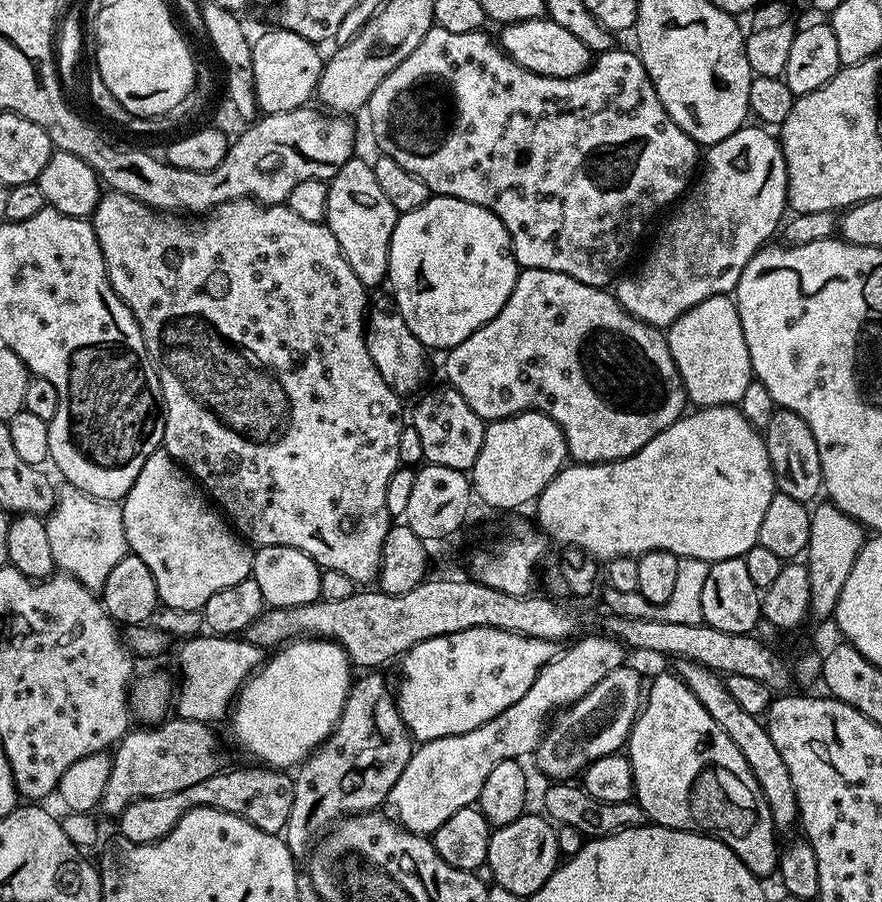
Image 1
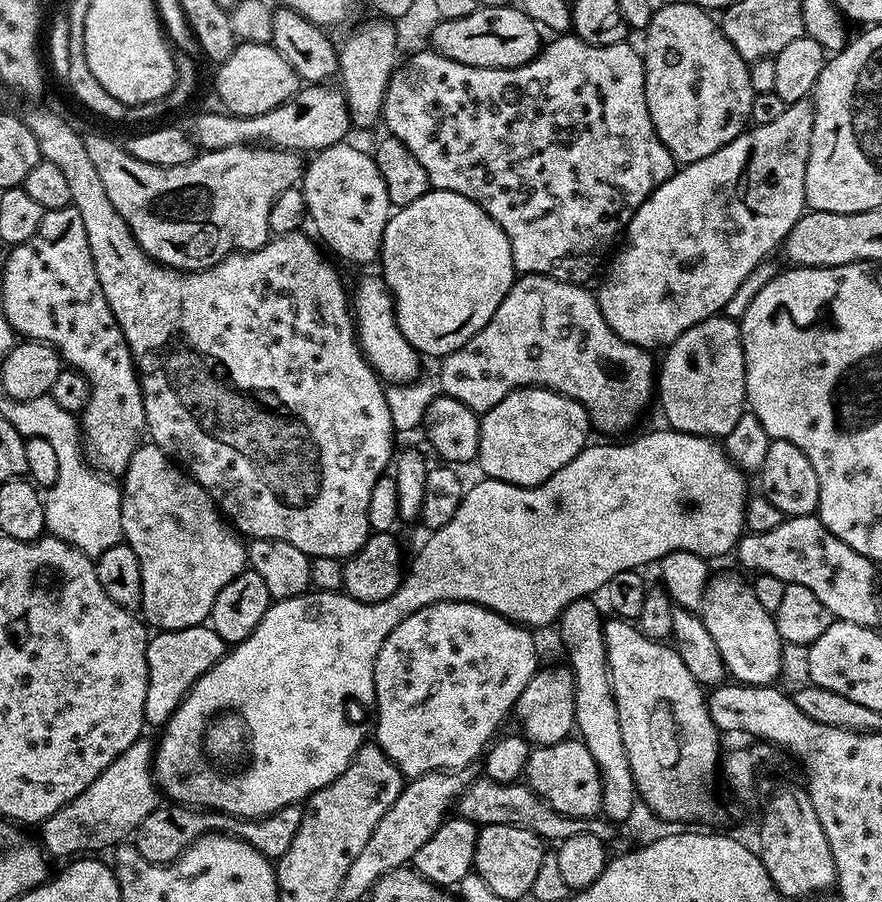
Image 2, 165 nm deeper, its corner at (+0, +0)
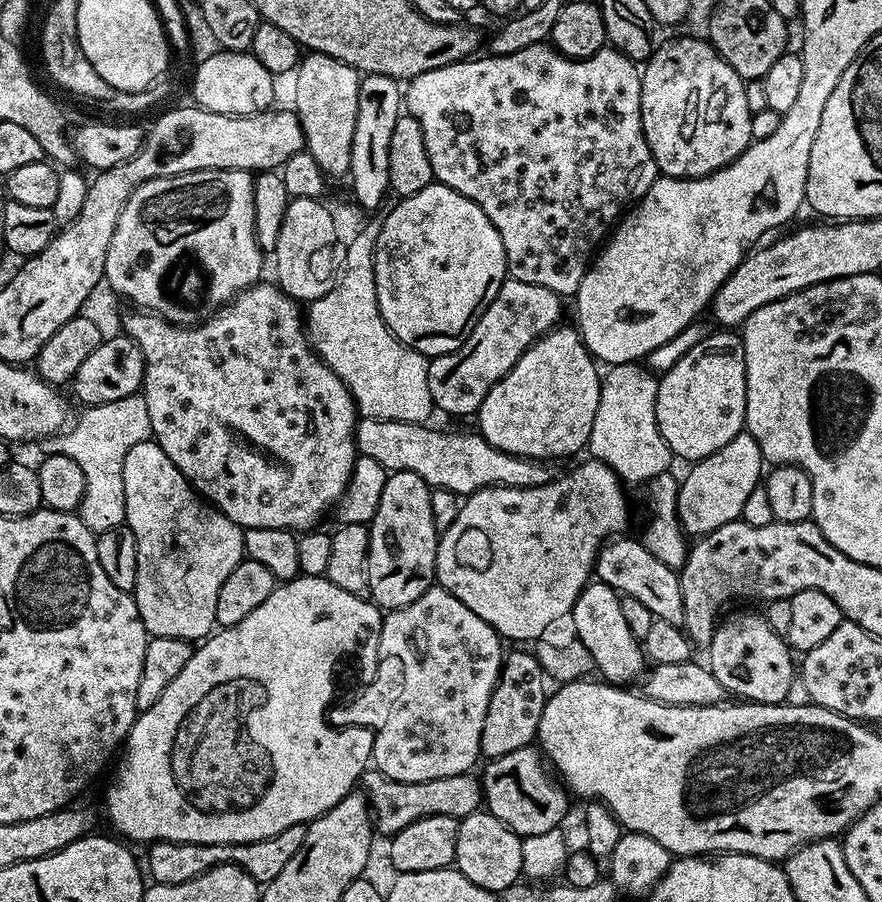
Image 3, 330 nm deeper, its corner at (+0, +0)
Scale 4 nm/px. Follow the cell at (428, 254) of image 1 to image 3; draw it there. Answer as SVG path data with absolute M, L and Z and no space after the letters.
M433 182L426 190L395 202L384 216L374 254L378 310L389 330L406 346L427 358L450 354L466 342L478 318L486 314L486 306L494 302L494 294L509 279L502 238L478 205L445 184Z

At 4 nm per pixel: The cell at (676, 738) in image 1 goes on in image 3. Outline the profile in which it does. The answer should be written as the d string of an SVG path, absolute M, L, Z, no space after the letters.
M589 582L578 594L578 602L574 602L571 614L578 636L593 656L595 671L609 684L628 686L631 680L639 681L645 675L646 657L641 641L630 630L622 614L620 597L609 584Z

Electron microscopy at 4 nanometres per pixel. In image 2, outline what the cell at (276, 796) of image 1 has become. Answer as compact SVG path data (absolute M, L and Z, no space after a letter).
M164 802L136 827L134 843L138 854L142 854L146 862L169 864L177 860L199 836L205 836L208 832L217 832L233 836L254 846L254 850L258 850L275 862L282 854L286 854L286 850L290 850L290 842L294 842L294 834L298 834L298 826L302 826L303 813L304 809L300 804L290 804L282 806L282 810L274 810L274 814L269 816L249 818L202 808L189 808L186 804Z

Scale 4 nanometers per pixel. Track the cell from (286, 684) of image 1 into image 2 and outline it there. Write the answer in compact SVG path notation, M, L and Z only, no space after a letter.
M648 432L629 444L595 444L589 443L574 459L562 470L558 470L546 482L542 482L533 488L519 488L513 484L507 484L501 480L489 480L480 478L476 485L469 487L462 498L462 506L458 506L458 514L446 522L446 526L435 529L432 536L420 548L420 553L407 565L404 580L390 594L390 598L382 598L382 602L358 602L354 598L345 596L343 591L318 592L309 590L301 596L286 598L273 602L266 610L262 622L240 644L231 650L225 651L213 668L206 670L198 682L184 695L184 701L172 711L168 723L163 725L160 736L160 744L154 748L154 775L157 785L169 801L177 804L186 804L189 808L202 808L213 812L225 812L231 816L246 816L255 818L257 816L269 816L274 810L282 810L282 806L300 804L307 801L318 790L322 790L338 774L350 766L354 754L365 744L366 736L356 724L348 721L348 712L344 709L347 700L357 700L360 704L371 705L376 699L374 690L374 666L378 658L378 650L382 650L382 642L410 614L422 610L428 604L437 604L443 600L465 600L467 604L480 604L491 612L497 612L505 616L507 620L514 620L521 626L537 630L543 624L555 625L560 617L564 615L565 608L570 602L591 597L592 592L607 589L610 578L619 572L630 572L643 569L643 564L655 565L663 556L671 552L696 552L699 556L713 558L712 556L724 556L733 551L739 545L741 536L745 535L746 525L744 523L745 508L750 499L748 484L745 473L741 472L739 466L728 457L724 451L723 443L717 442L710 436L695 436L685 432Z

